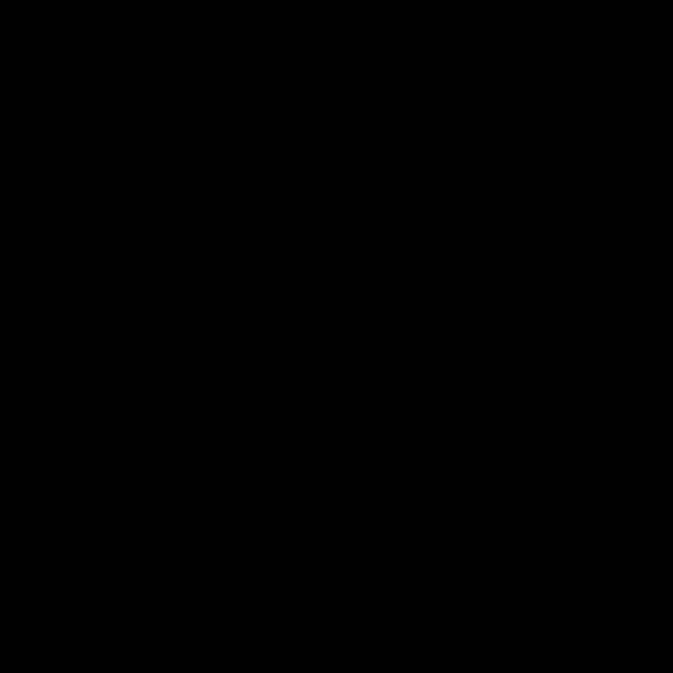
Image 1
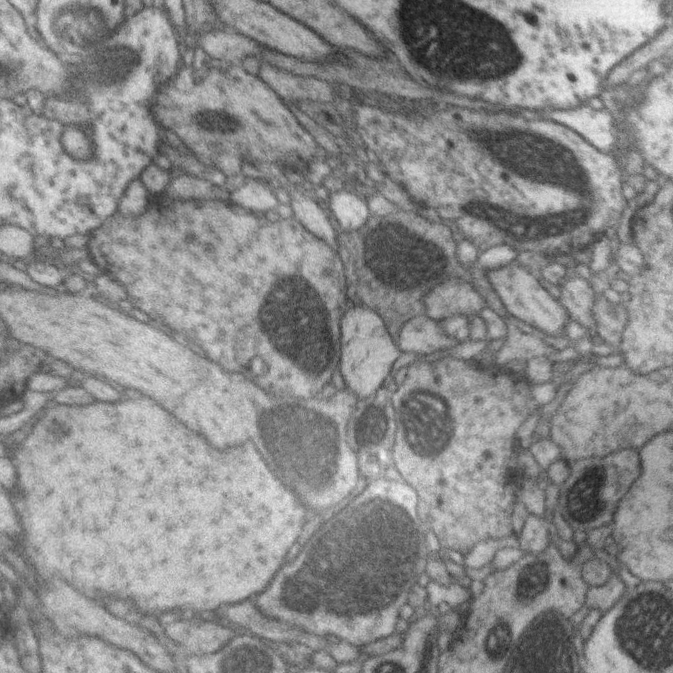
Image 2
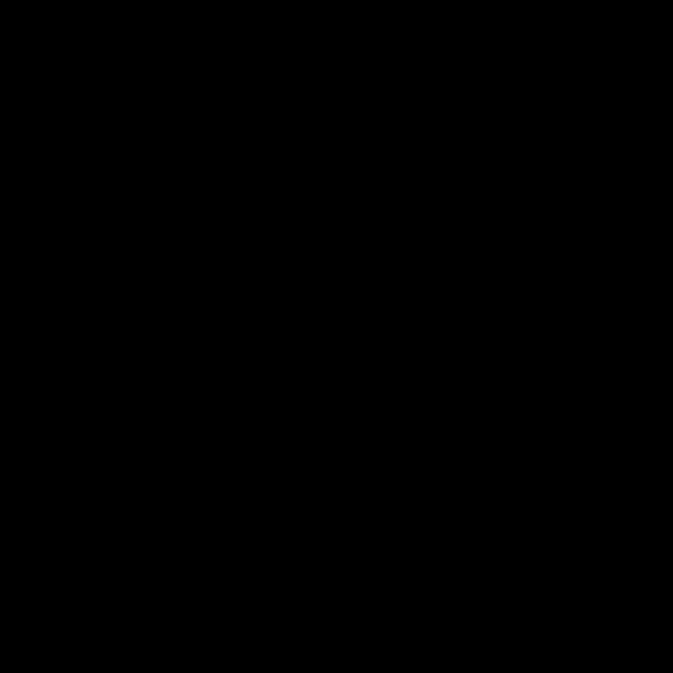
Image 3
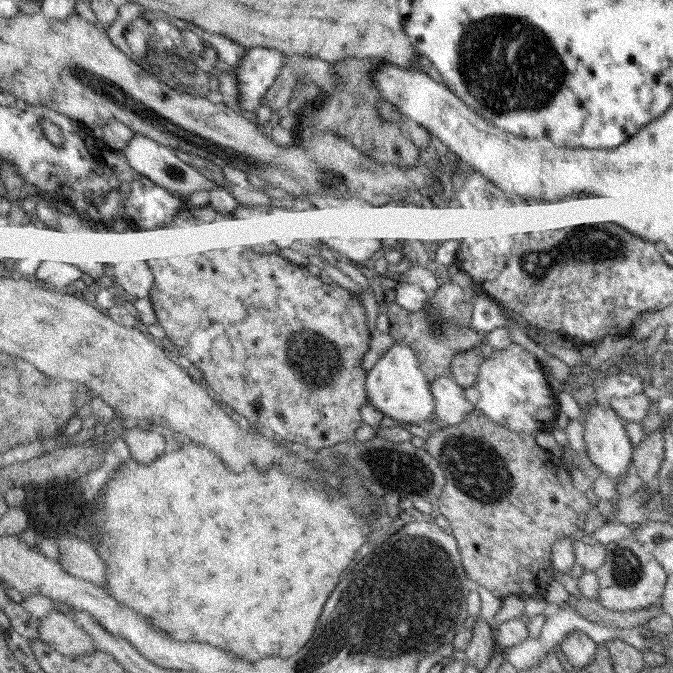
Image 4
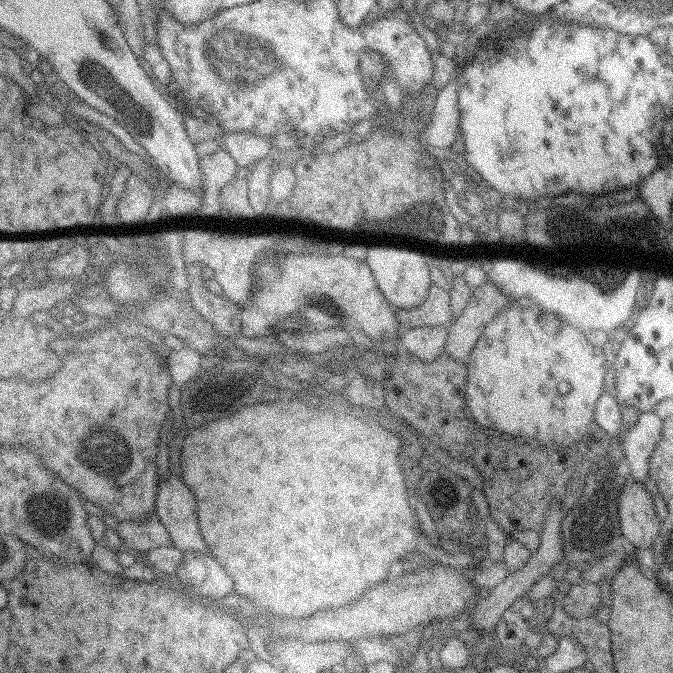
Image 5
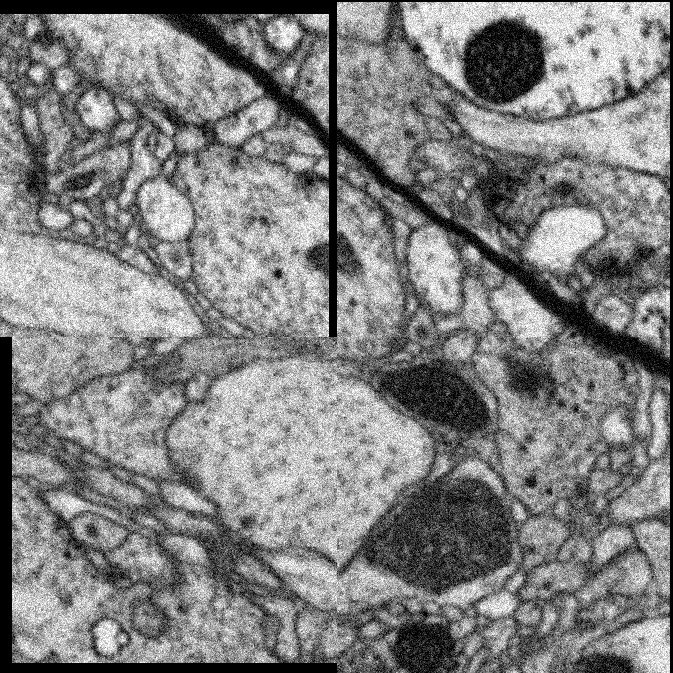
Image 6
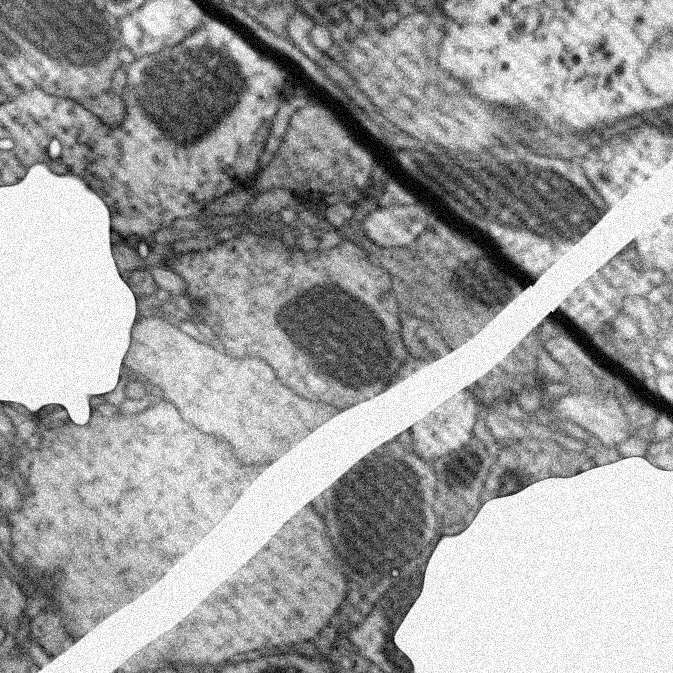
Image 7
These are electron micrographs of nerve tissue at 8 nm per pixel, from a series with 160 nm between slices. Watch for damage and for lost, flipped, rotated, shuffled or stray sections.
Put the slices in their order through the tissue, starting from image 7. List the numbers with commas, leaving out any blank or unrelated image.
7, 2, 4, 6, 5

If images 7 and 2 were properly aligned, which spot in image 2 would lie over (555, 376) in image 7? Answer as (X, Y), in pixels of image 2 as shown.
(466, 319)

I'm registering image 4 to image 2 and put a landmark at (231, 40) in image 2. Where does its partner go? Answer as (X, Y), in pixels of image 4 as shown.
(318, 92)

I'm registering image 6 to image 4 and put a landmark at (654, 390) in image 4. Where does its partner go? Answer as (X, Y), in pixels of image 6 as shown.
(665, 323)

